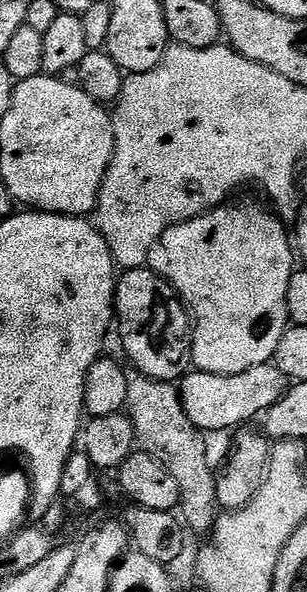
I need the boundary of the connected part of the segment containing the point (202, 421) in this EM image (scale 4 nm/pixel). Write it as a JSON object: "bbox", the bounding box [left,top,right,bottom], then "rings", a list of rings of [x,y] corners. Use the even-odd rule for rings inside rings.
{"bbox":[180,363,291,435],"rings":[[[272,363],[251,367],[251,371],[243,371],[239,375],[211,375],[200,371],[190,371],[180,382],[181,402],[187,411],[187,419],[195,423],[195,427],[212,435],[220,429],[236,430],[250,424],[252,417],[260,418],[291,387],[291,382]]]}

